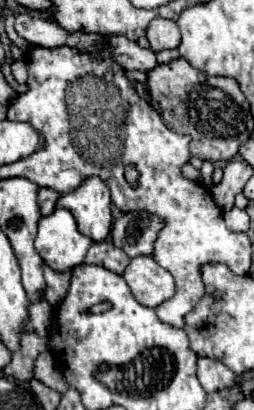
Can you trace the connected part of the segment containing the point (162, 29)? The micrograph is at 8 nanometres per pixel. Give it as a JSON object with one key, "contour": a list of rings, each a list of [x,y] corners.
{"contour":[[[154,18],[152,24],[146,31],[150,48],[154,52],[160,52],[164,48],[176,48],[180,42],[180,30],[174,20],[164,20],[164,18]]]}

